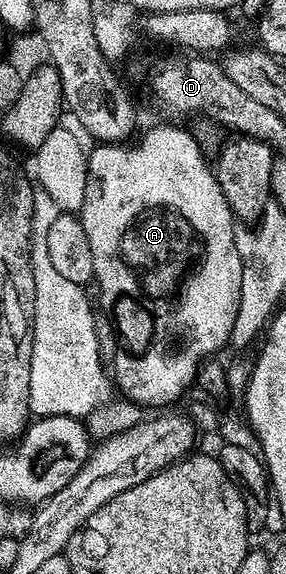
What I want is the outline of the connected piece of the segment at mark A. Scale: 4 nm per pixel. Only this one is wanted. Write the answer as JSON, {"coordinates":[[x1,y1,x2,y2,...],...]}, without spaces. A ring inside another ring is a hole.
{"coordinates":[[154,126,142,139,139,140,135,146,130,146,131,144,98,144,95,145,94,149,89,151,88,159,89,166,87,168,87,190,86,195,84,196,83,206,80,211,80,219,82,226,86,233,88,234,88,241,91,244,92,248,92,264,94,265,94,277,93,281,98,282,98,290,102,293,102,306,104,309,110,313,110,322,114,325,114,330,118,333,118,347,114,350,114,370,112,366,112,382,116,387,117,393,118,390,127,401,136,402,139,406,145,408,151,408,151,406,162,406,158,408,166,408,169,402,174,402,182,393,185,392,189,386,193,387,195,385,197,376,198,376,198,367,202,365,203,361,209,359,211,356,217,355,214,354,222,345,226,346,230,341,230,332,232,326,236,319,237,314,237,304,240,298,240,280,241,280,241,262,240,258,237,256,237,248,234,243,234,236,236,231,236,219,232,211,230,211,230,205,228,200,224,200,224,192,220,188,218,183,217,173,212,169,211,163,210,166,206,163,206,158,202,155,202,150,198,147,197,142,194,140,193,136,189,134,186,130,181,130,178,126]]}

